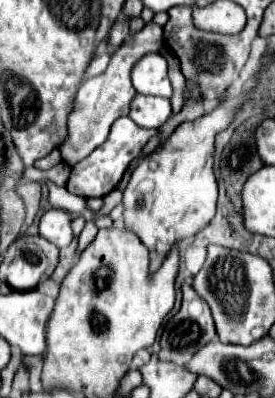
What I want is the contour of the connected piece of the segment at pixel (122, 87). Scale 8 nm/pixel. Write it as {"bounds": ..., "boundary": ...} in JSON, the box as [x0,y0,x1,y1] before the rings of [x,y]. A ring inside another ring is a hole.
{"bounds":[60,22,164,166],"boundary":[[[150,22],[138,34],[134,34],[132,38],[128,38],[110,56],[110,64],[108,64],[108,68],[102,74],[98,74],[98,76],[88,78],[88,80],[82,82],[82,86],[78,88],[76,100],[74,100],[74,108],[72,108],[72,112],[68,116],[68,136],[62,142],[62,146],[60,146],[62,160],[68,166],[74,166],[82,158],[86,158],[94,148],[98,148],[108,138],[110,126],[112,126],[112,122],[116,118],[128,116],[130,102],[136,96],[136,90],[134,90],[134,86],[130,82],[130,70],[134,68],[134,64],[142,56],[146,56],[150,52],[160,52],[162,46],[164,46],[162,42],[164,42],[162,28],[158,24],[154,24],[154,22]]]}

